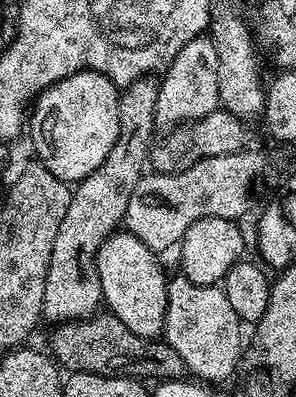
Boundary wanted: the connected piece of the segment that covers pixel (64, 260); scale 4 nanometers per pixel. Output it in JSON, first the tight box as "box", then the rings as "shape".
{"box":[42,75,159,321],"shape":[[[150,75],[130,82],[130,86],[120,92],[118,138],[114,142],[114,146],[110,146],[110,154],[106,154],[106,162],[102,162],[102,166],[98,166],[98,170],[94,170],[94,174],[90,174],[72,188],[70,210],[66,210],[66,218],[62,218],[62,226],[58,226],[58,238],[54,238],[54,250],[50,254],[42,313],[45,321],[86,320],[88,317],[96,316],[98,312],[96,307],[101,307],[102,297],[100,294],[100,279],[96,269],[96,255],[109,234],[123,221],[126,206],[130,206],[130,194],[134,194],[140,177],[145,175],[146,161],[149,159],[150,149],[154,143],[152,131],[157,131],[158,128],[156,123],[156,99],[158,98],[159,89],[157,77]]]}

